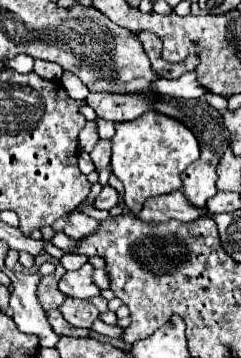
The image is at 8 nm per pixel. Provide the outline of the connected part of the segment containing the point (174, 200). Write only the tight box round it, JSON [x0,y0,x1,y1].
[137,191,207,223]

